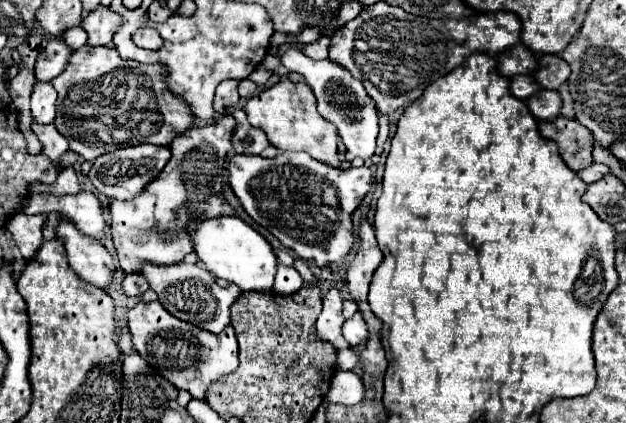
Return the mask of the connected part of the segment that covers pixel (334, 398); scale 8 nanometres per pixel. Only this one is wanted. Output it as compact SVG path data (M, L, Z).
M337 371L329 393L325 397L325 401L331 403L339 403L339 405L357 405L361 403L361 399L365 397L365 389L363 389L363 381L351 373L351 371Z

